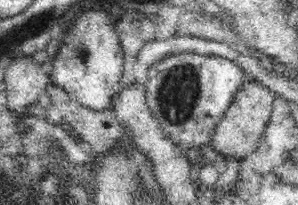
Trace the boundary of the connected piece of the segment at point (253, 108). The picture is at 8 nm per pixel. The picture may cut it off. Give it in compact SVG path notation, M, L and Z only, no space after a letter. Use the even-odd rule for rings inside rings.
M247 79L241 90L234 96L231 106L217 123L209 145L217 154L239 161L249 158L260 147L263 133L269 125L275 95L257 80Z

